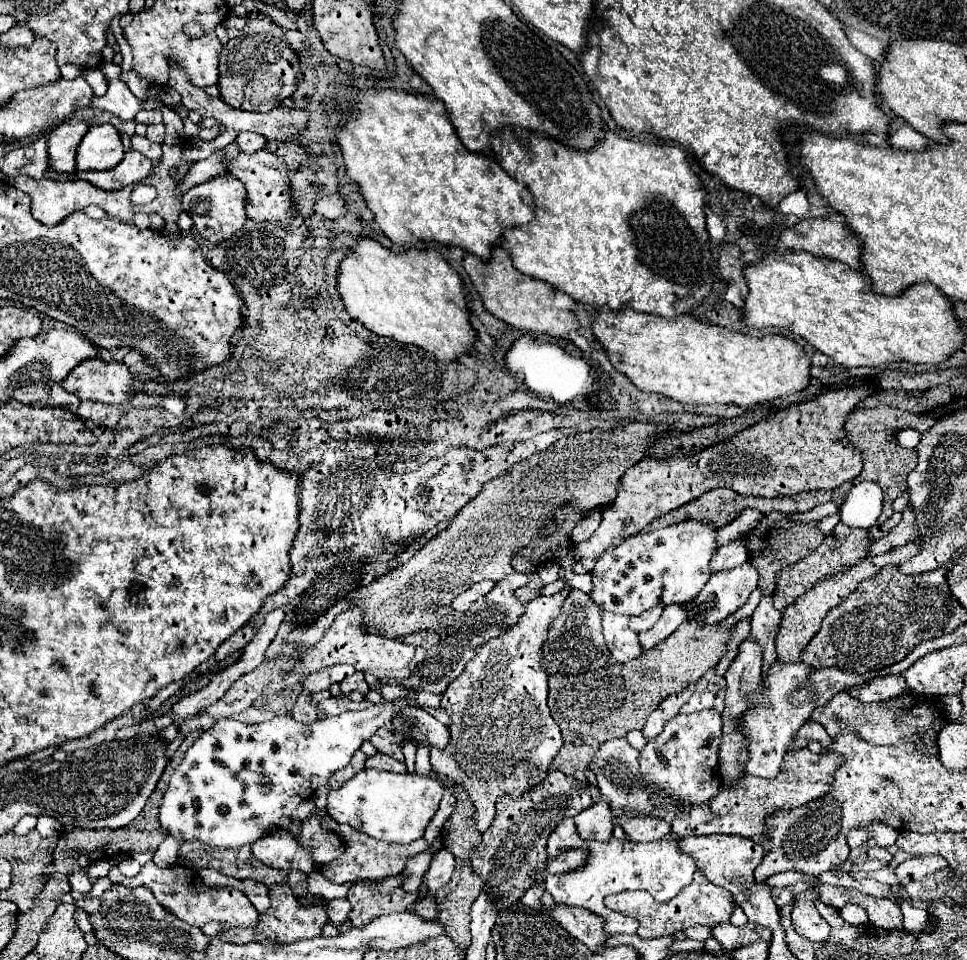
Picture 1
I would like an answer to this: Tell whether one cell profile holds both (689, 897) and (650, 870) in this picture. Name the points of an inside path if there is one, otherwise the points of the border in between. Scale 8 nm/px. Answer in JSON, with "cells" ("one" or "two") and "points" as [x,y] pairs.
{"cells":"two","points":[[643,890],[649,892],[654,897],[654,900],[660,902],[670,901],[679,891],[682,891],[687,885],[691,884],[694,874],[698,870]]}

